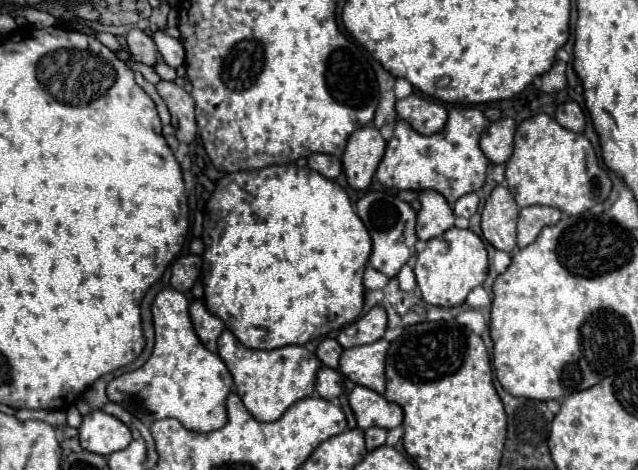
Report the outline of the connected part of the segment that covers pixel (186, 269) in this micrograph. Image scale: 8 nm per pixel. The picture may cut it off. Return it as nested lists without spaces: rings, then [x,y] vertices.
[[[184,255],[184,257],[178,257],[172,265],[172,279],[170,279],[170,285],[182,293],[190,291],[198,273],[200,273],[200,265],[202,265],[202,259],[198,255]]]

